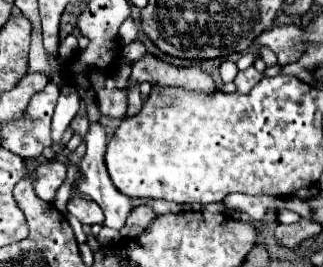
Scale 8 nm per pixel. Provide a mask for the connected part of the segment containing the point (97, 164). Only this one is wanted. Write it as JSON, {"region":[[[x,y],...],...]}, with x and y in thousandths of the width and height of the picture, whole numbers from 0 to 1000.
{"region":[[[310,461],[279,468],[279,491],[260,513],[260,528],[266,528],[266,581],[248,603],[248,663],[235,678],[235,708],[248,708],[266,738],[279,738],[285,753],[297,753],[316,775],[334,850],[372,858],[390,828],[396,790],[409,783],[409,738],[359,715],[359,700],[353,700],[353,685],[334,655],[334,633],[328,633],[328,610],[322,610],[322,566],[328,566],[328,491],[322,491],[322,476]]]}

